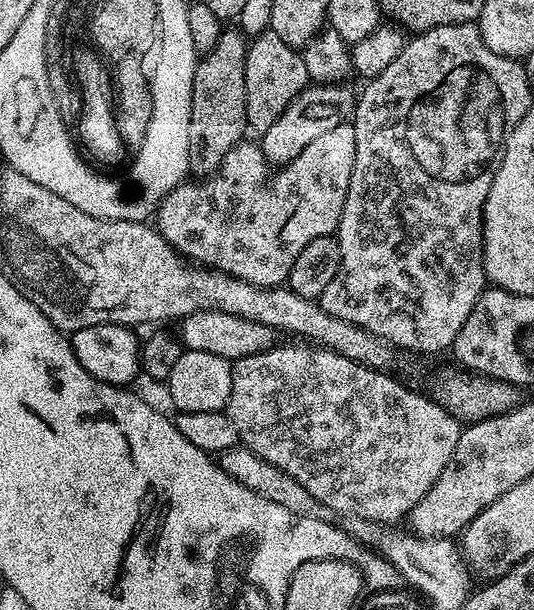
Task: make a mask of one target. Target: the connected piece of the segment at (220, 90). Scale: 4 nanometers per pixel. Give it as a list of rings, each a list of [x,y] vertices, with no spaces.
[[[227,27],[221,39],[217,39],[217,47],[198,58],[193,75],[187,164],[188,170],[196,178],[202,179],[216,173],[221,167],[221,159],[225,159],[225,155],[229,155],[232,147],[244,140],[248,132],[245,111],[245,59],[248,44],[248,38],[238,28]]]

